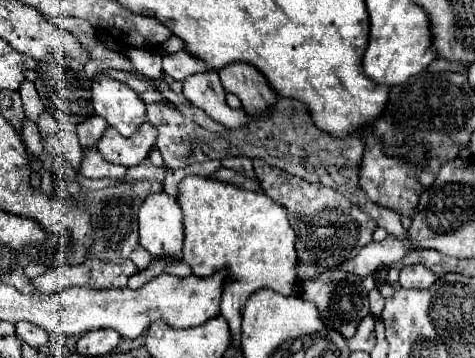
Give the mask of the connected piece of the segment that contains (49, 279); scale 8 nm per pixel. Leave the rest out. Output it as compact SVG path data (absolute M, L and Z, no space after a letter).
M86 259L78 265L58 265L44 275L32 279L40 293L58 293L72 285L86 285L96 289L120 289L138 273L138 267L128 259L120 265L104 263L100 259Z

